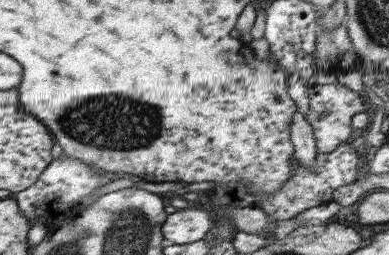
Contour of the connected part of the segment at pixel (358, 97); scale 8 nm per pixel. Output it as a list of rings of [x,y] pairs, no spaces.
[[[338,83],[317,85],[308,87],[306,94],[309,98],[309,109],[304,118],[312,127],[313,138],[317,154],[333,152],[341,144],[347,142],[351,135],[351,118],[363,111],[363,94],[349,90]]]

